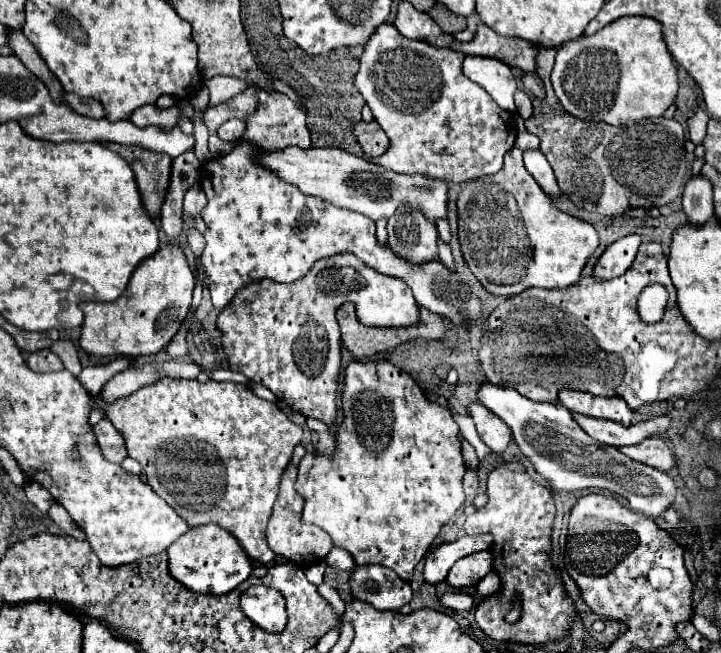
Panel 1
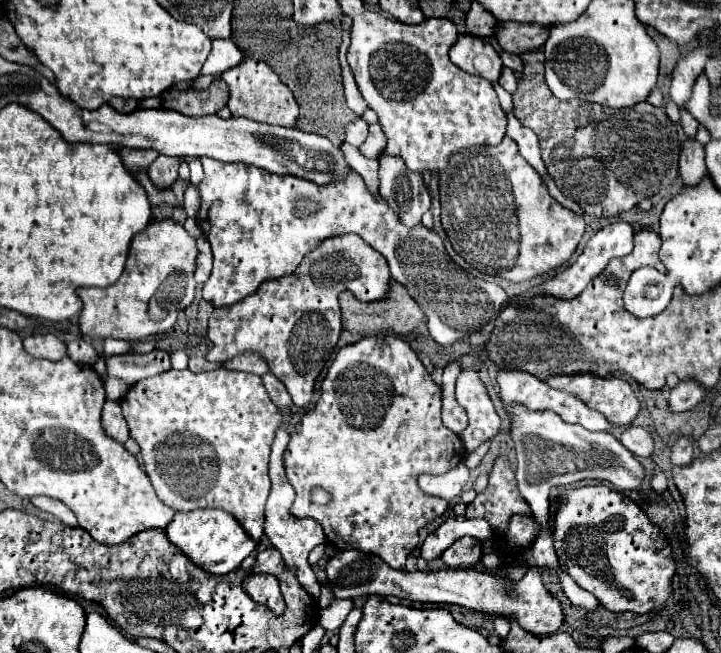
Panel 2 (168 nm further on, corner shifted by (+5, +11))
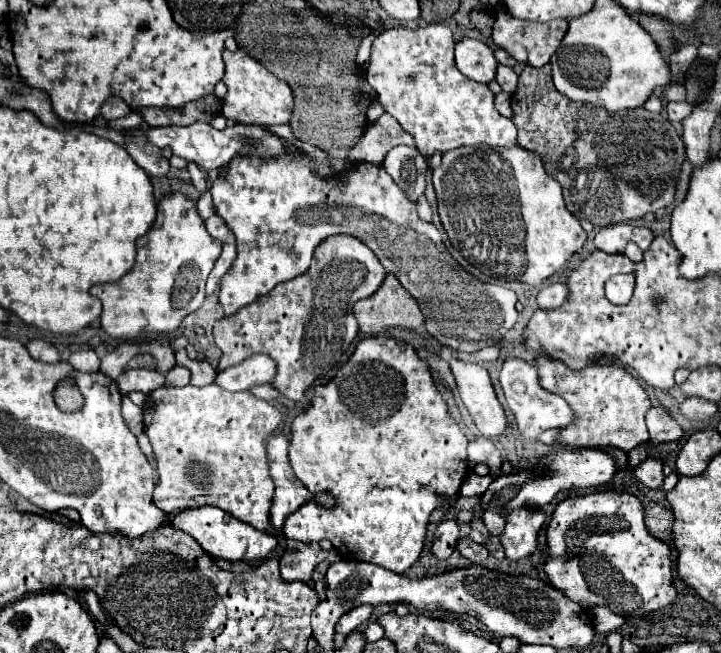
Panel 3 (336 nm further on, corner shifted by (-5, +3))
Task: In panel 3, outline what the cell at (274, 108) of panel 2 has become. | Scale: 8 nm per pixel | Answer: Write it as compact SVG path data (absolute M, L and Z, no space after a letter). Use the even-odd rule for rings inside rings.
M224 50L222 58L226 64L224 84L228 86L222 114L226 118L236 118L240 124L258 124L258 126L288 124L292 106L294 106L294 96L290 86L284 80L274 78L274 74L270 74L258 60L250 58L242 50L236 50L236 52Z

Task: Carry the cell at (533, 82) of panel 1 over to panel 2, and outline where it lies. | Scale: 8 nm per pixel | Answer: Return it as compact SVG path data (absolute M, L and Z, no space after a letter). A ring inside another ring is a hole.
M502 52L502 54L500 54L500 58L502 58L504 66L512 68L512 70L514 70L516 74L520 74L520 72L524 70L524 64L522 64L522 58L520 58L518 54L510 54L510 52Z

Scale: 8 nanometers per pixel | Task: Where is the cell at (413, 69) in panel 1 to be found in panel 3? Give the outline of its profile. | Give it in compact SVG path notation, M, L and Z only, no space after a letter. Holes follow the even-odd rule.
M430 24L420 30L410 28L392 28L384 30L372 44L370 66L366 70L368 84L376 90L378 102L382 108L392 114L400 126L416 138L416 148L422 156L432 156L434 150L446 152L458 146L514 146L516 144L516 126L512 120L500 116L494 108L494 94L486 84L478 84L466 78L454 64L454 36L452 30L444 24Z

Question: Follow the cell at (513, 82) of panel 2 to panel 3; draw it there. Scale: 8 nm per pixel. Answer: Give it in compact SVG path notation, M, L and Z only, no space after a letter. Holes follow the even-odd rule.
M498 64L498 70L496 70L496 82L502 86L502 90L504 90L506 94L514 94L518 76L516 76L516 72L514 72L512 68Z

